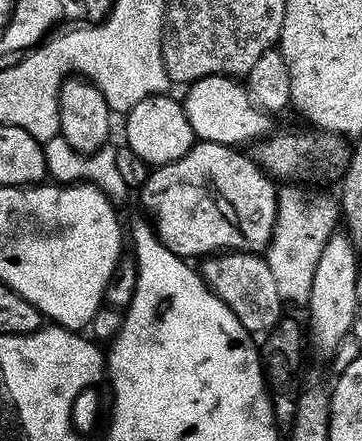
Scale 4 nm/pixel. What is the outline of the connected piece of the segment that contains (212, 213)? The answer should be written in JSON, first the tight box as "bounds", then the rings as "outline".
{"bounds":[141,140,279,259],"outline":[[[196,140],[195,144],[191,146],[191,150],[185,155],[181,155],[181,159],[177,159],[168,165],[157,165],[152,168],[149,179],[145,179],[141,190],[143,196],[143,209],[148,213],[150,224],[155,230],[155,236],[158,237],[159,242],[165,246],[169,251],[173,251],[184,259],[202,259],[212,256],[216,253],[224,251],[234,251],[237,253],[257,253],[262,254],[266,247],[271,242],[271,236],[275,230],[275,220],[277,219],[277,203],[279,202],[279,195],[277,192],[277,185],[272,178],[268,177],[250,156],[247,157],[243,153],[238,153],[238,148],[222,145],[219,142],[209,142]]]}

